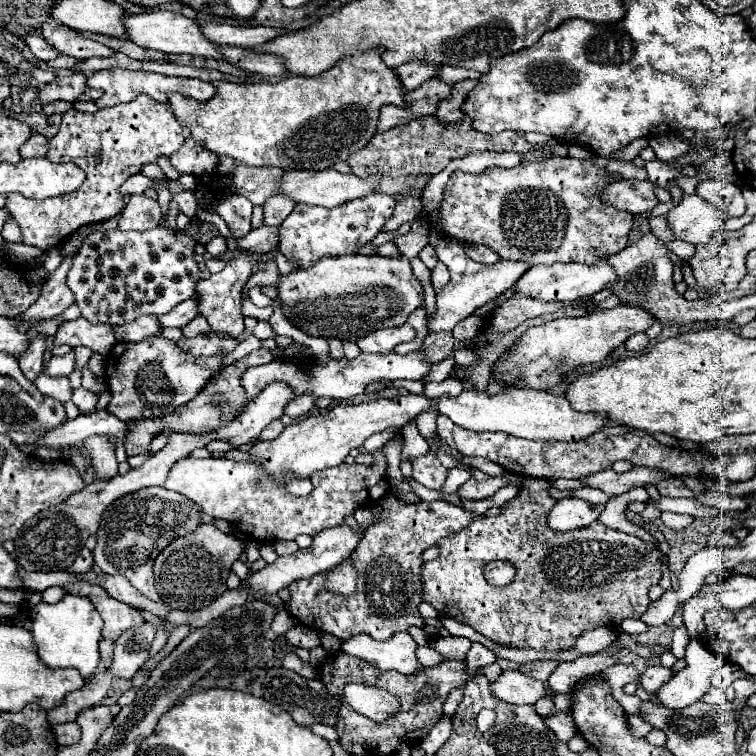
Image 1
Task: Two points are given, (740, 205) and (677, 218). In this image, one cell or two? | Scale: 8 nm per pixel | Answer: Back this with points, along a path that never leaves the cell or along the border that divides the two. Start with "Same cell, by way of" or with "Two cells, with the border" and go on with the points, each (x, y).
Two cells, with the border (696, 193), (700, 198), (713, 204), (720, 210), (726, 219)

